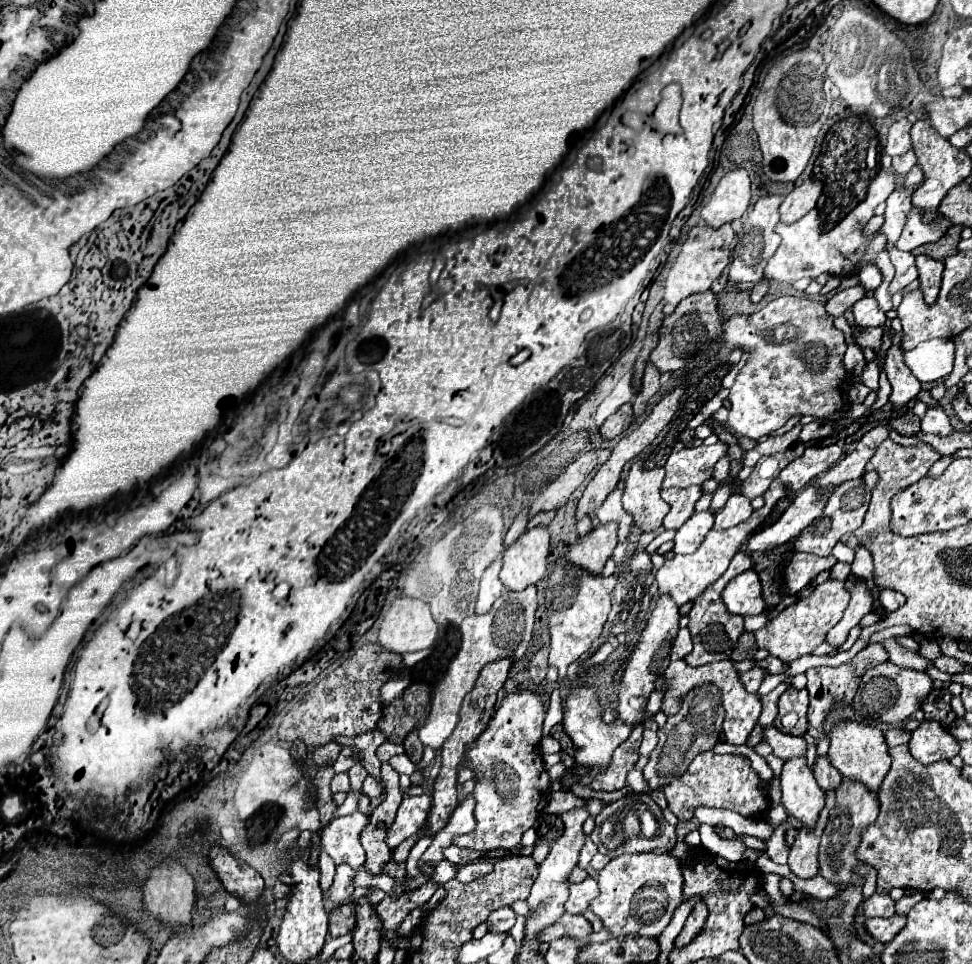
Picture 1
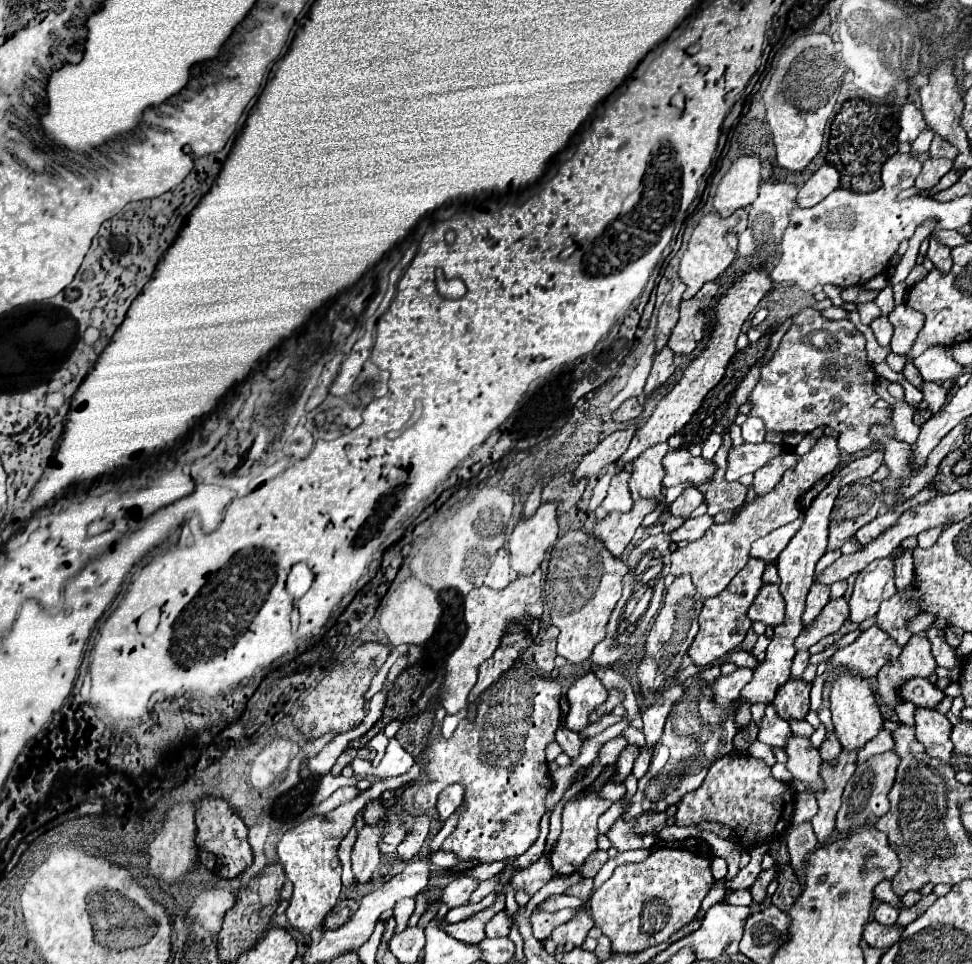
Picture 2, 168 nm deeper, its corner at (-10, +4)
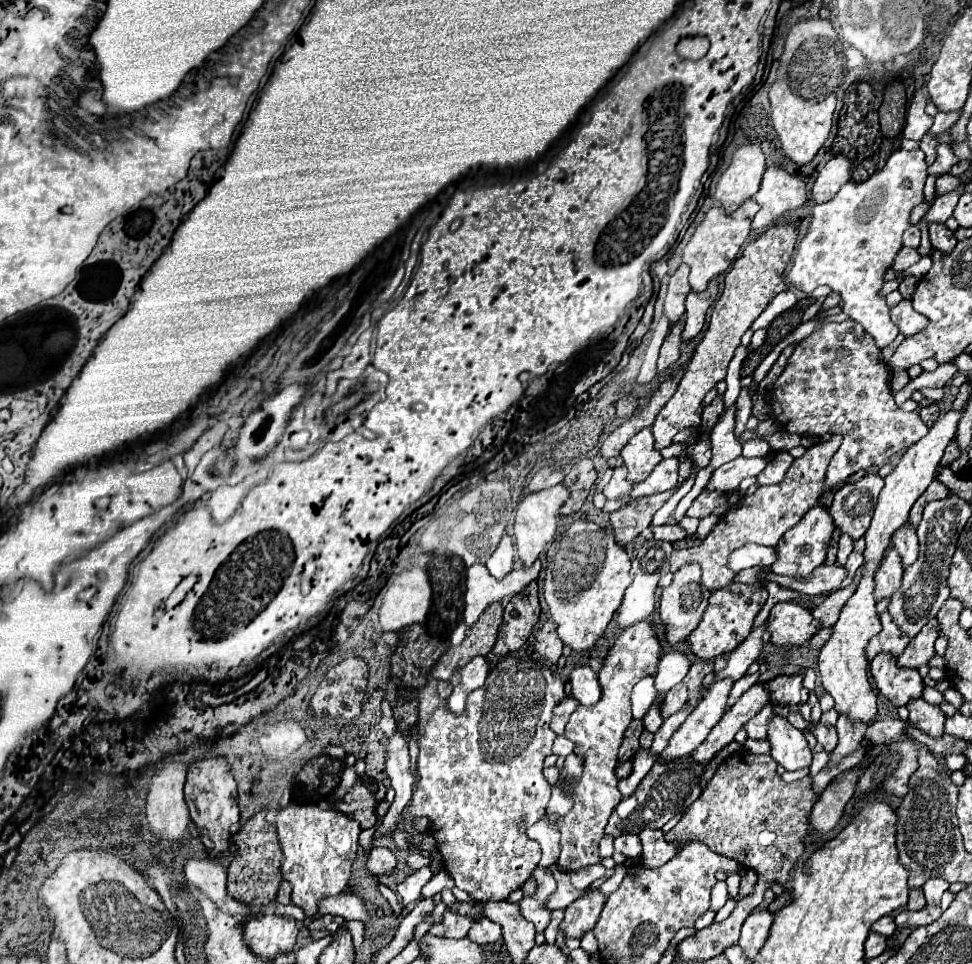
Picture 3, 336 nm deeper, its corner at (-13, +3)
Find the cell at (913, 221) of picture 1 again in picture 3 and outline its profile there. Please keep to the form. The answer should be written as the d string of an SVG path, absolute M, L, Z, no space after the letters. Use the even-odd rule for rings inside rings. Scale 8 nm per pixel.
M898 149L886 165L862 183L848 181L836 197L812 209L812 221L806 237L800 241L788 283L804 293L812 293L818 285L828 285L842 295L842 311L860 323L880 349L890 345L898 327L890 319L890 307L880 295L884 273L890 269L902 247L902 233L910 227L910 211L924 201L926 161L920 149Z

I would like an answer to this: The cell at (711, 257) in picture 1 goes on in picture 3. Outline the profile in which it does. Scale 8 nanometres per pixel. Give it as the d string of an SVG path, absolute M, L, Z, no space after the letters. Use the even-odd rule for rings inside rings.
M746 199L740 205L740 209L736 209L732 215L726 215L726 211L722 207L712 207L706 213L704 221L698 225L696 233L692 235L692 239L684 247L684 255L682 255L682 261L690 265L690 287L694 291L704 291L712 277L730 269L732 261L736 259L742 243L746 241L746 237L750 233L750 223L752 223L752 217L756 215L758 209L760 207L754 199Z

